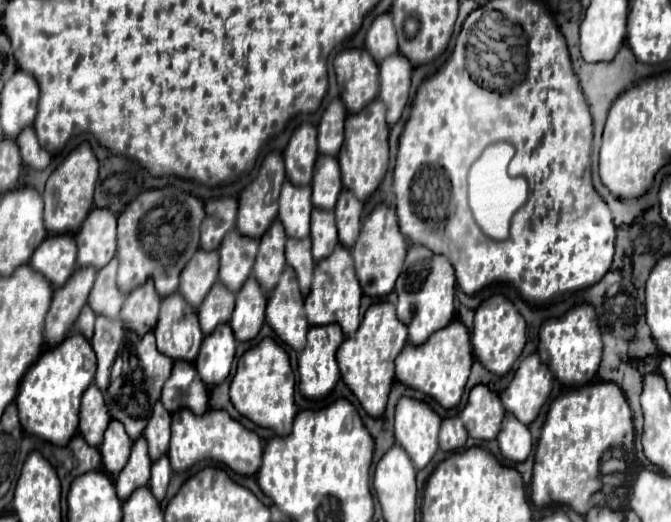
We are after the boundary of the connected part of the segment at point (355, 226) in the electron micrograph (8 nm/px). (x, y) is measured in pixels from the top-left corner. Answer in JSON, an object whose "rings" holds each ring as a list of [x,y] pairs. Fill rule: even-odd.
{"rings":[[[342,190],[334,212],[336,212],[336,226],[338,226],[340,244],[344,244],[344,248],[352,250],[358,240],[358,234],[360,234],[362,202],[352,192]]]}

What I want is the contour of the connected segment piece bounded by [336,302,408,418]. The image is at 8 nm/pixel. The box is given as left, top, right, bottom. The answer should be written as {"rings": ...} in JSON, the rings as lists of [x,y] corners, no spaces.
{"rings":[[[390,302],[372,304],[356,334],[348,336],[336,352],[336,360],[342,372],[342,380],[354,392],[362,408],[372,418],[382,418],[388,402],[390,388],[394,384],[394,360],[408,344],[406,326],[396,318],[396,308]]]}

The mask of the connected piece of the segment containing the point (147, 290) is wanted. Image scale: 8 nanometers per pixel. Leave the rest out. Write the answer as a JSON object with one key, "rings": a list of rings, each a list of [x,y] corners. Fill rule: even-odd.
{"rings":[[[146,282],[144,286],[136,288],[126,296],[120,310],[120,320],[130,332],[136,332],[136,336],[144,336],[156,326],[158,308],[160,296],[156,294],[154,284]]]}

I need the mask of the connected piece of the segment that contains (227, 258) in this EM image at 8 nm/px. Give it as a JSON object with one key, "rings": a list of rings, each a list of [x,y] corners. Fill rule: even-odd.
{"rings":[[[238,230],[228,232],[224,236],[218,252],[220,252],[220,282],[230,290],[238,292],[244,280],[250,276],[256,254],[258,254],[258,240],[242,236]]]}

